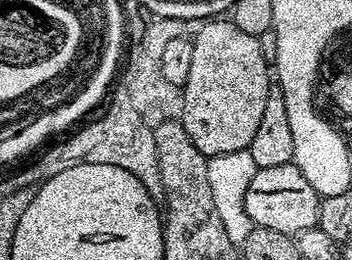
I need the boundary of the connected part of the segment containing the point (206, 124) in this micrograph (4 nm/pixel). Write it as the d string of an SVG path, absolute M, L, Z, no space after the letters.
M213 17L202 23L205 24L198 29L197 36L191 39L191 69L183 88L179 122L187 129L187 137L191 137L195 149L202 151L206 157L243 151L251 145L255 129L259 129L259 120L263 118L263 108L267 106L271 90L271 67L267 62L267 51L261 48L262 40L258 36L243 33L243 29L236 27L228 18Z

